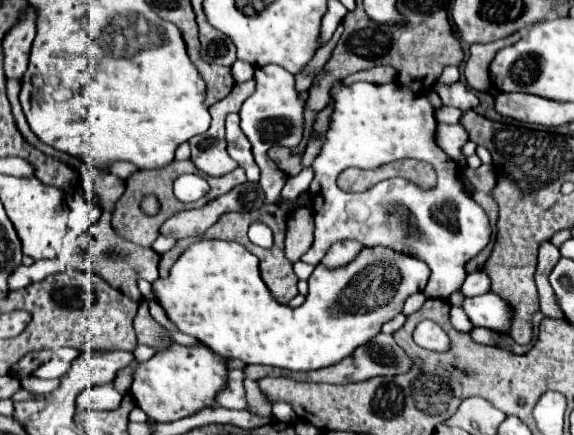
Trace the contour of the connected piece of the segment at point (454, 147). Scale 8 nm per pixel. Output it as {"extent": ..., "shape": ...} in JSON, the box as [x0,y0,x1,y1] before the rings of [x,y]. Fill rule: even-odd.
{"extent":[434,122,468,166],"shape":[[[438,122],[434,142],[452,160],[456,160],[460,166],[466,166],[466,156],[462,154],[462,146],[468,142],[468,132],[464,130],[462,124],[442,124],[442,122]]]}

